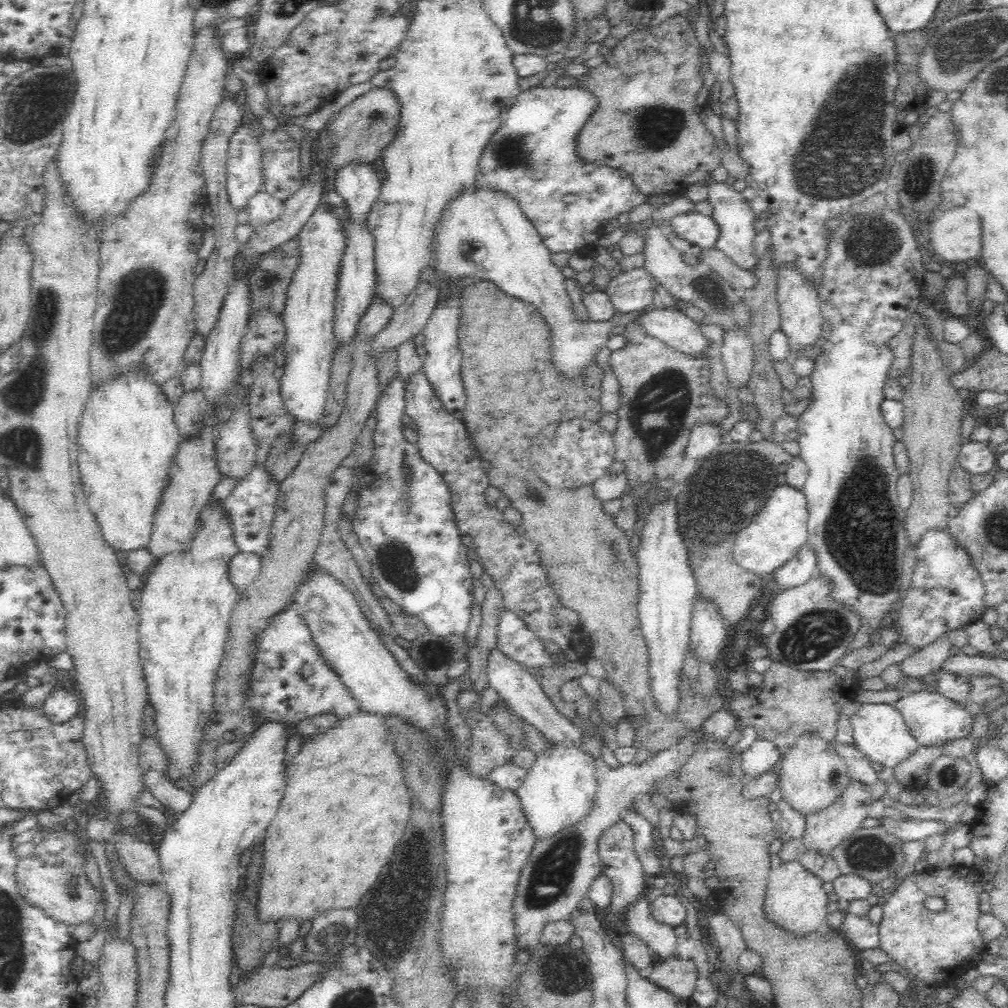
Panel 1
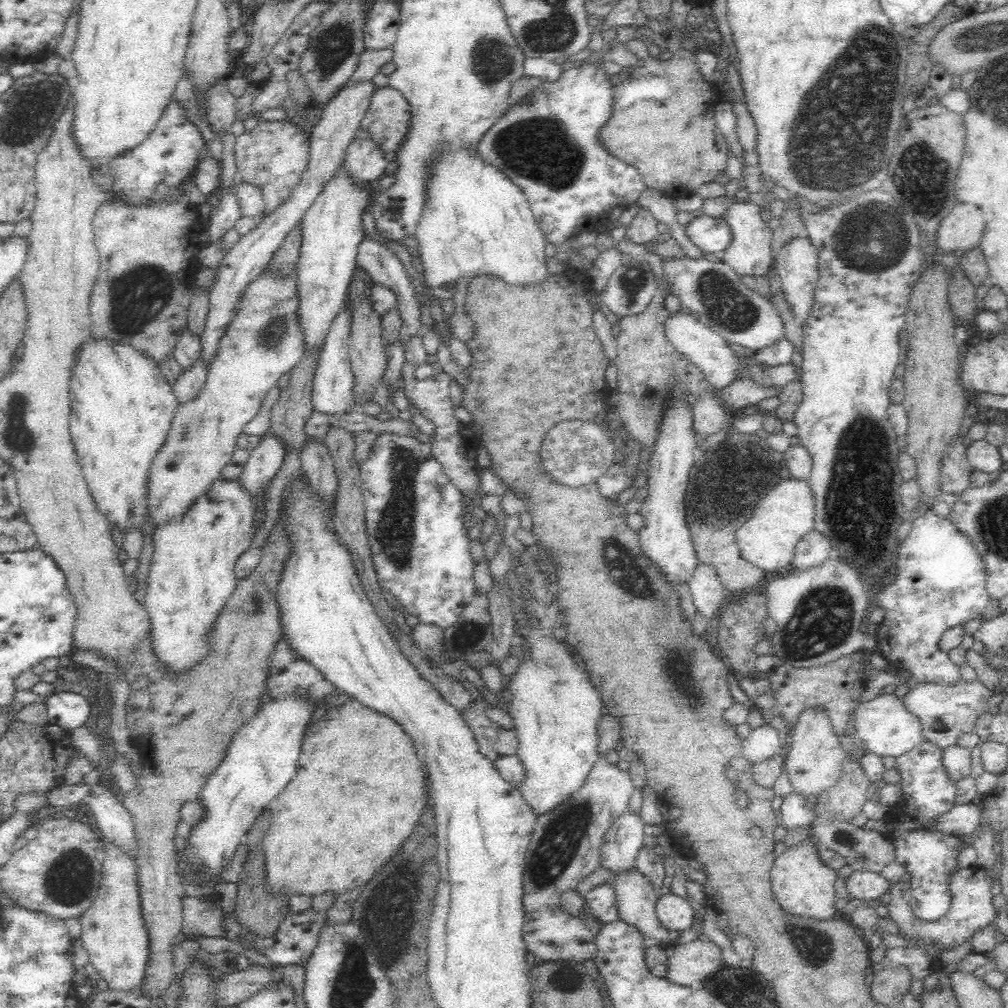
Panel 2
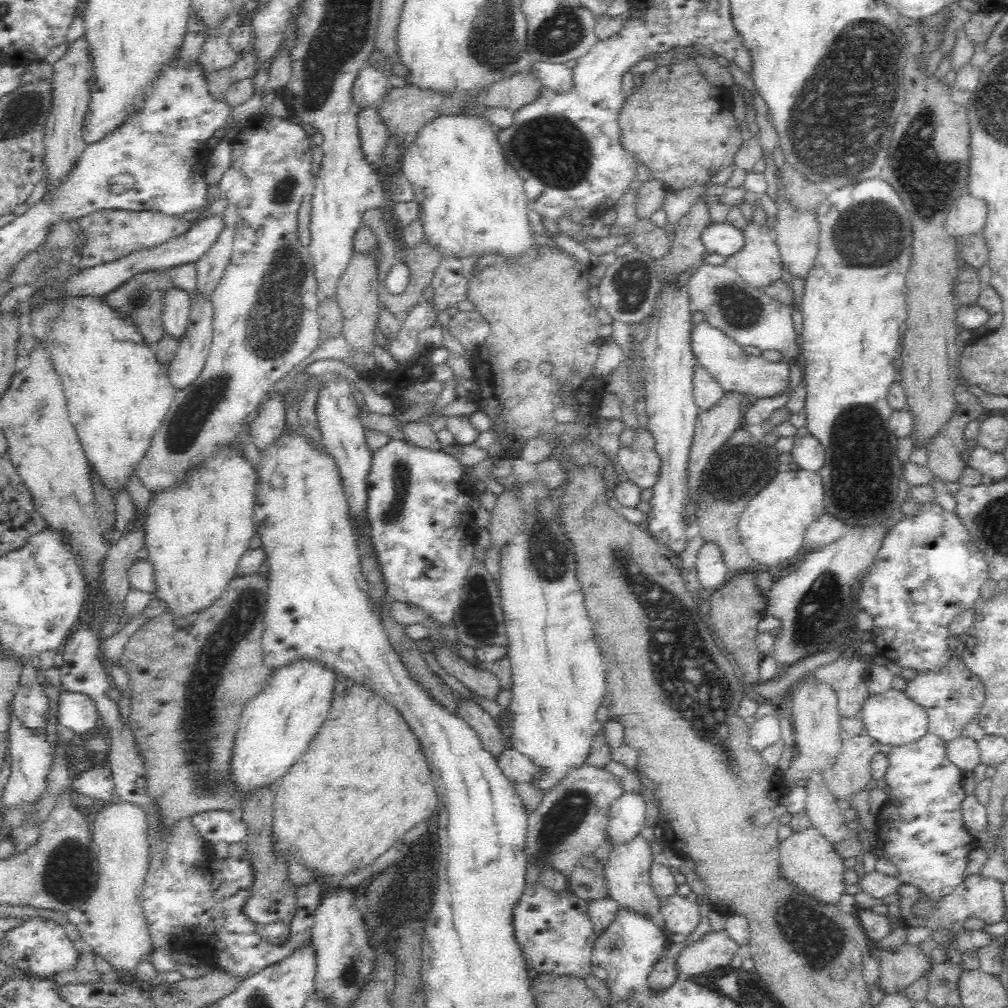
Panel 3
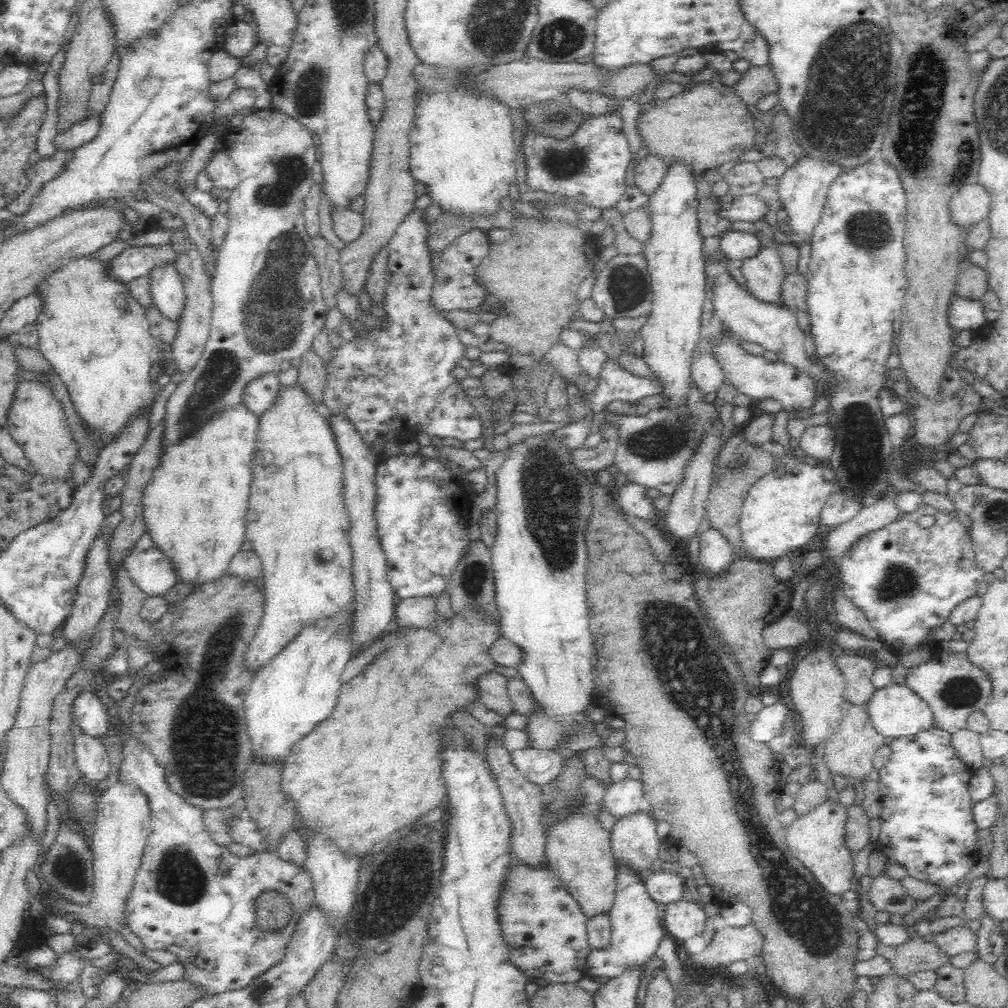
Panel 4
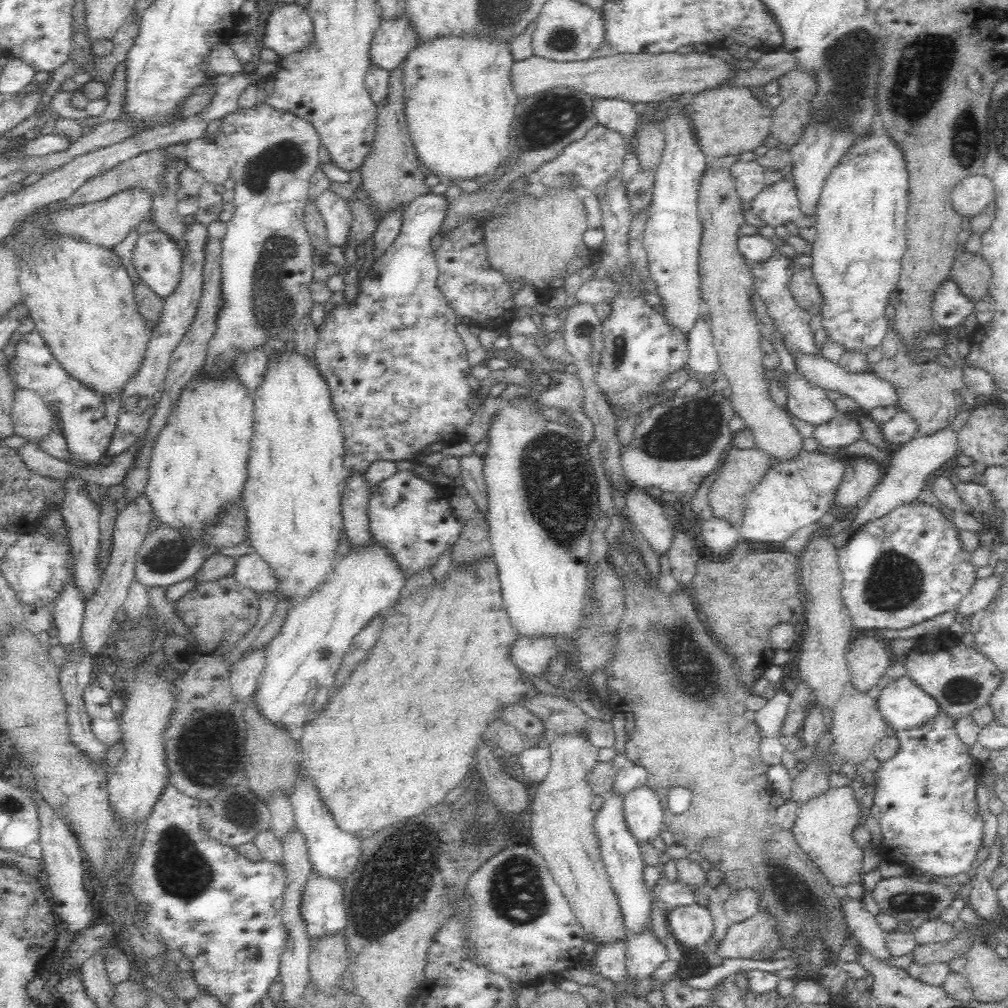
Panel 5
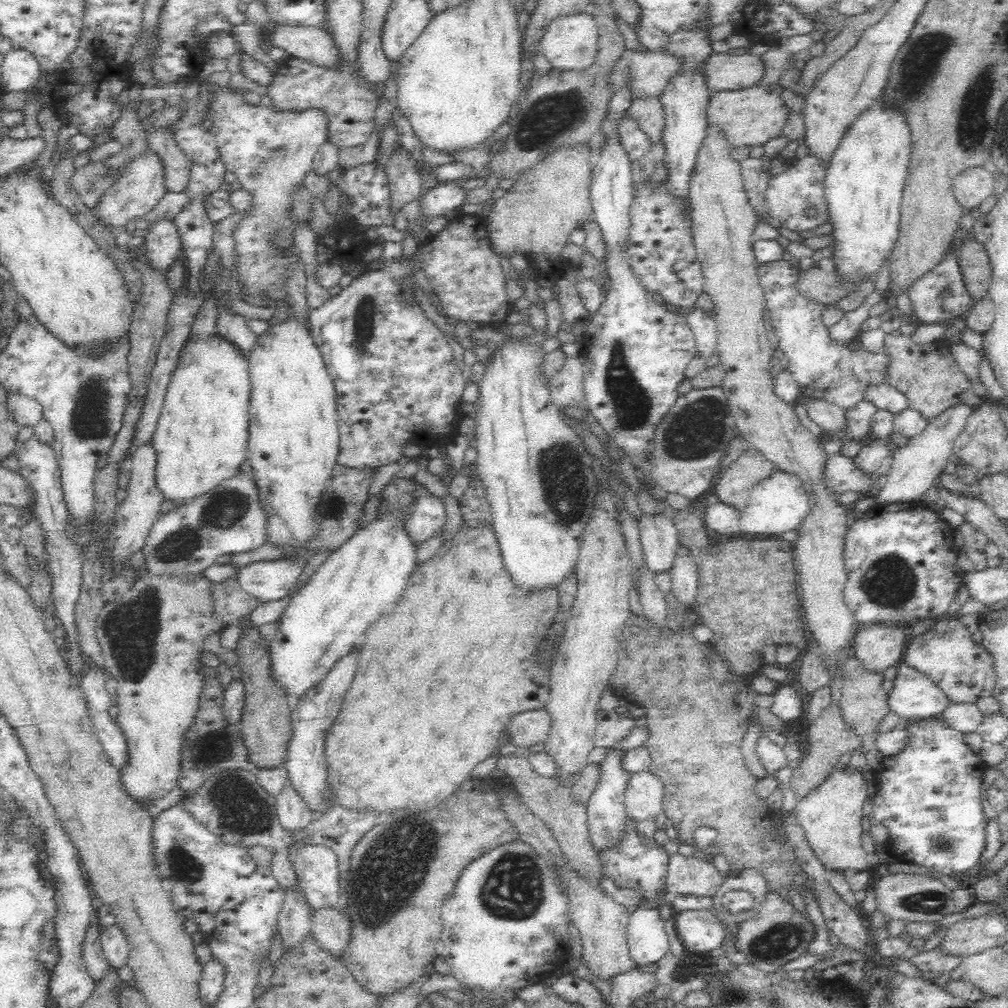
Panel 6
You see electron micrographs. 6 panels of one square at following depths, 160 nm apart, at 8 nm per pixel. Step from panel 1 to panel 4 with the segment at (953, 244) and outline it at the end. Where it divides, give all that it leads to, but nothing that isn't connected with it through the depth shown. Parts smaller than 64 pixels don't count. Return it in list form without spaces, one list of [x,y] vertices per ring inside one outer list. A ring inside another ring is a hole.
[[[966,184],[950,200],[950,216],[965,228],[988,217],[990,192],[980,184]]]

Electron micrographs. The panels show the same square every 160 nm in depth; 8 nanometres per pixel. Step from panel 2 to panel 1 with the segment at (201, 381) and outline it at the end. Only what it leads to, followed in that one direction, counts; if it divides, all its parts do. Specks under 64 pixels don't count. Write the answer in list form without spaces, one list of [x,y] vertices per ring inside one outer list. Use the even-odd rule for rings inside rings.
[[[201,386],[184,389],[173,411],[180,436],[194,434],[194,426],[198,426],[207,407],[207,399]]]

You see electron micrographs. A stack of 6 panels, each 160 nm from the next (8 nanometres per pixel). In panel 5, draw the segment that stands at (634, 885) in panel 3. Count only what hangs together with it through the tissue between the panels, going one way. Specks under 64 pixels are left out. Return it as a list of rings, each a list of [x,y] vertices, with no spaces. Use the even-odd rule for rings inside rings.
[[[647,782],[625,794],[624,815],[630,832],[640,844],[651,843],[661,834],[663,808],[660,795]]]

